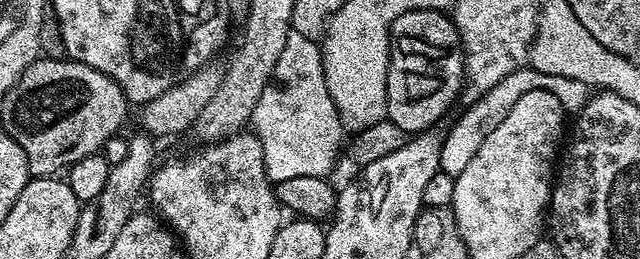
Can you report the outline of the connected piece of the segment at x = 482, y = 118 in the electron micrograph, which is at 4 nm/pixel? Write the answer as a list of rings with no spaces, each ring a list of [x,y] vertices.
[[[529,66],[518,68],[503,81],[498,82],[496,86],[488,90],[488,94],[484,94],[484,98],[478,99],[474,104],[469,105],[466,111],[454,124],[454,126],[446,133],[443,139],[441,150],[441,171],[450,175],[457,176],[462,173],[468,162],[475,157],[476,151],[480,150],[480,145],[496,127],[504,122],[505,115],[509,113],[512,106],[519,101],[524,94],[534,89],[548,90],[552,94],[556,94],[556,98],[560,101],[563,113],[577,114],[584,110],[584,106],[590,101],[592,89],[590,85],[580,82],[576,78],[565,78],[560,75],[548,75],[542,71],[536,71],[535,68]]]

